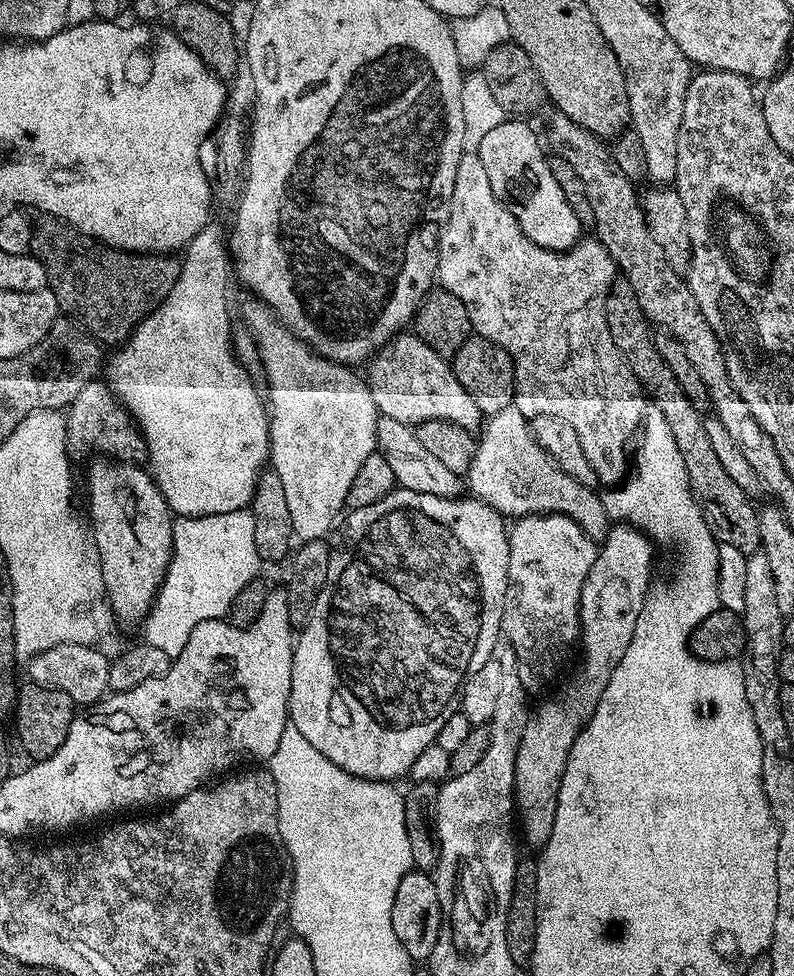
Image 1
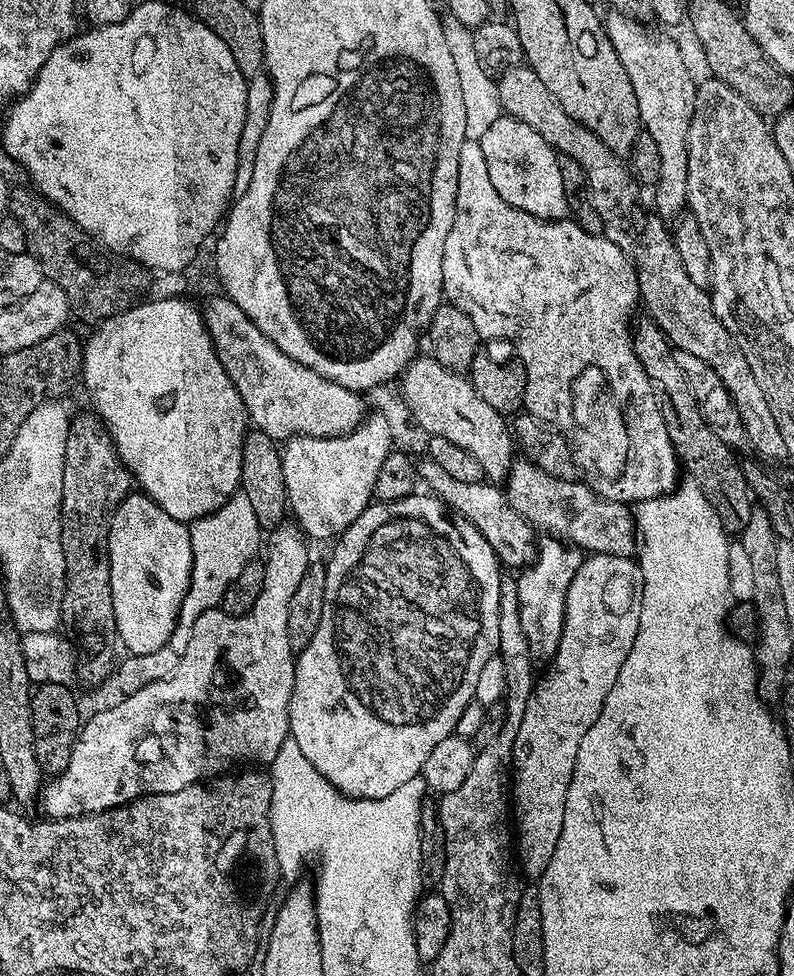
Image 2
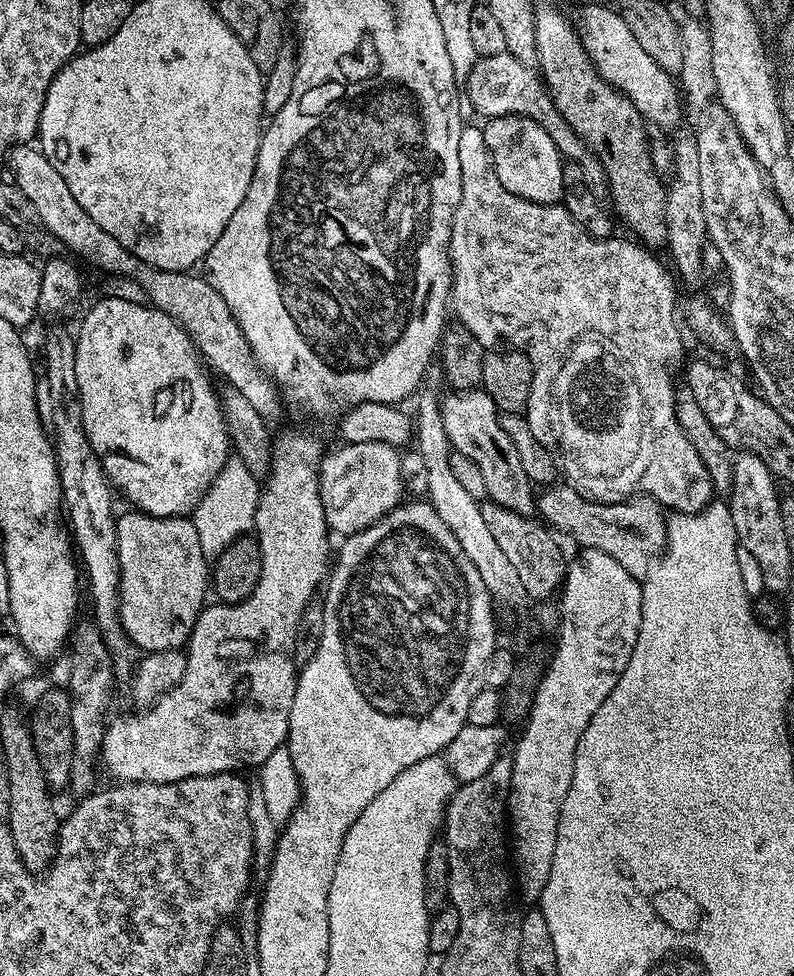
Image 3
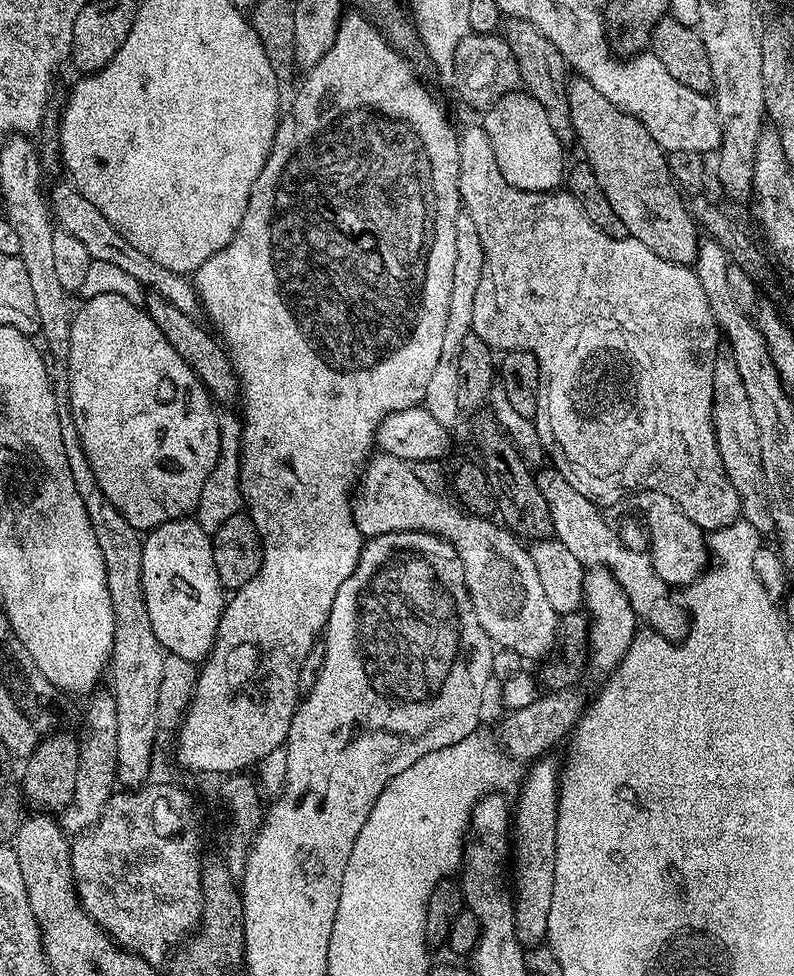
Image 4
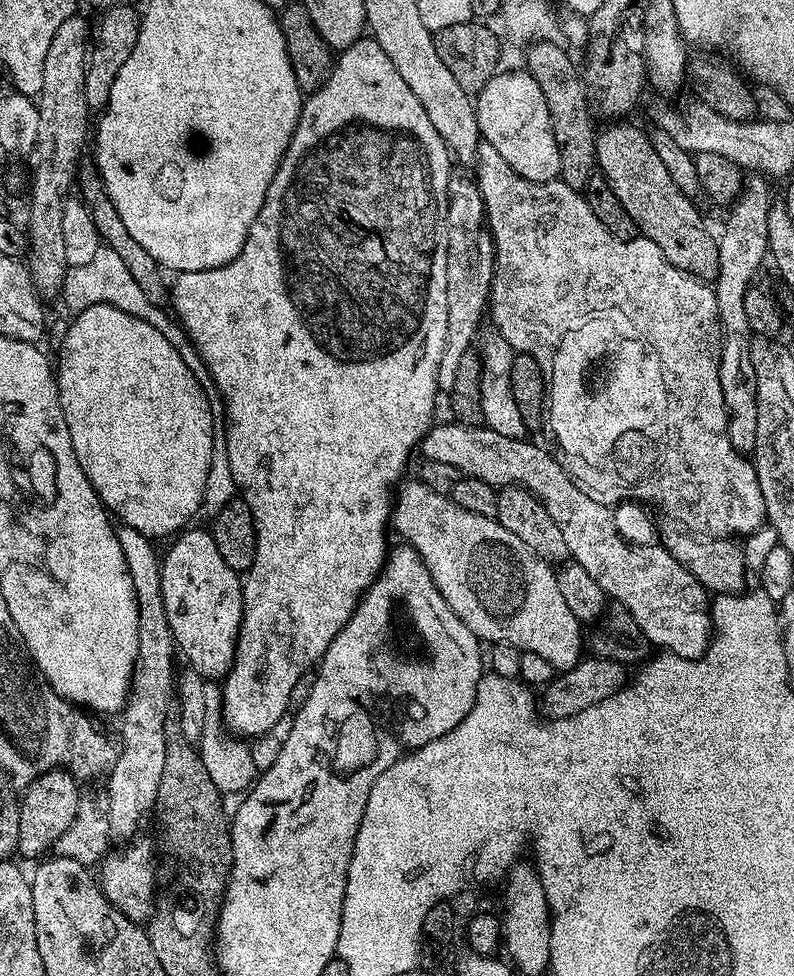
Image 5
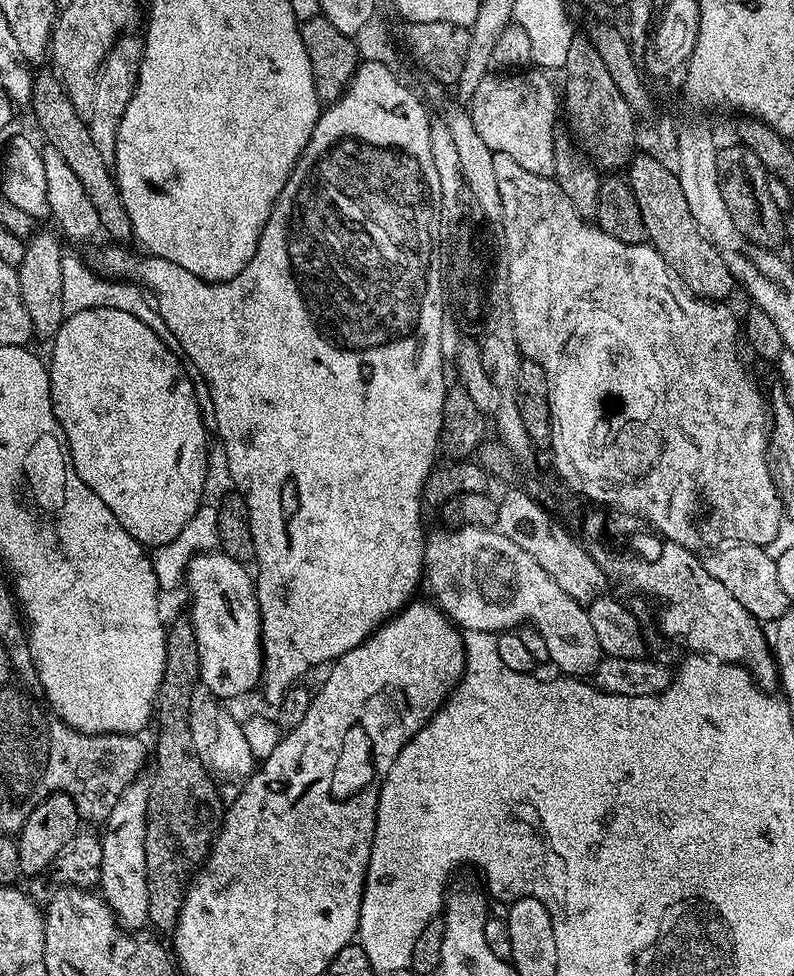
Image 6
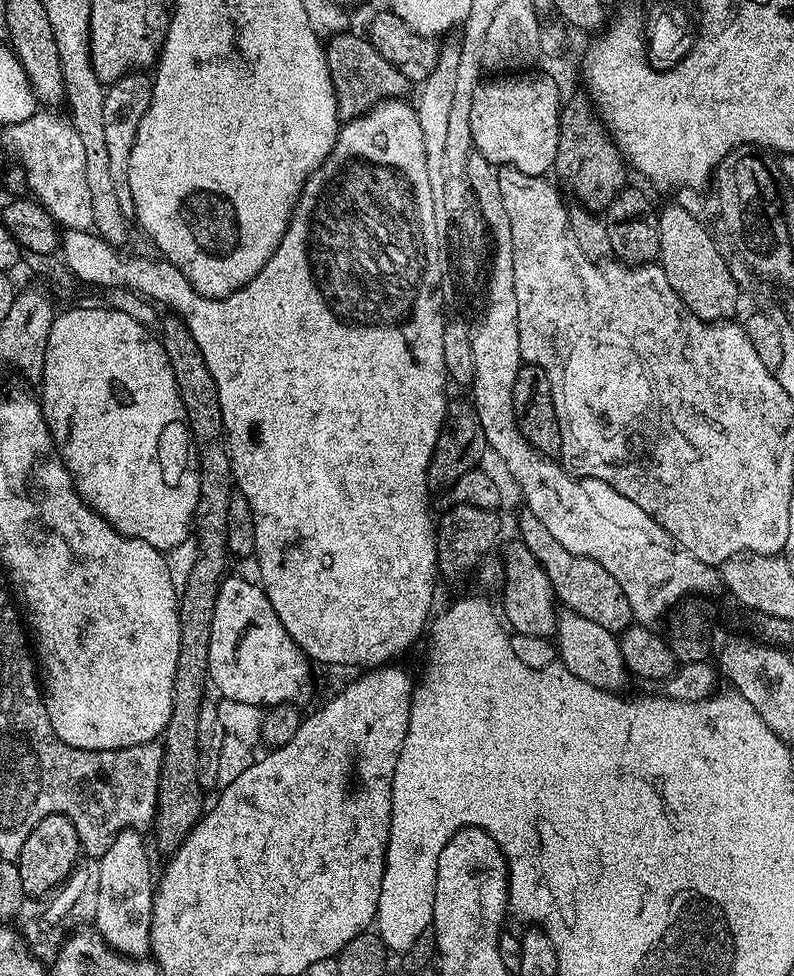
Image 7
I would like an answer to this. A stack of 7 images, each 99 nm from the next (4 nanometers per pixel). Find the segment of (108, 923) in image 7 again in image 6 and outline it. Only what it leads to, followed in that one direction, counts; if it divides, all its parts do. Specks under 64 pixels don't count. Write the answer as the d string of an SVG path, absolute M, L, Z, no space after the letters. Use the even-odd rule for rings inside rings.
M144 778L133 780L118 798L114 810L108 815L100 836L102 842L102 870L99 895L104 897L110 910L115 912L120 927L139 933L148 924L148 891L146 890L146 810L148 785Z

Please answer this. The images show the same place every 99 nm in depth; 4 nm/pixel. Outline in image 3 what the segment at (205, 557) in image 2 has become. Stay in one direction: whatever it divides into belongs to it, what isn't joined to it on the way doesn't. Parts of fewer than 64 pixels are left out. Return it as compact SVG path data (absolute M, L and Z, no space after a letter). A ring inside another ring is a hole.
M235 454L229 455L224 468L216 475L198 506L190 513L194 530L198 530L198 542L202 542L204 555L209 558L223 556L225 550L231 548L237 540L249 535L256 526L256 504L262 491L261 481L250 470L246 470L246 462Z

